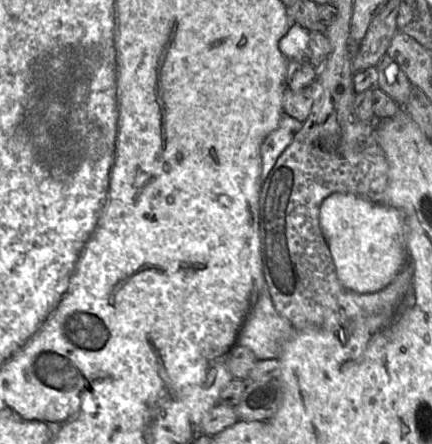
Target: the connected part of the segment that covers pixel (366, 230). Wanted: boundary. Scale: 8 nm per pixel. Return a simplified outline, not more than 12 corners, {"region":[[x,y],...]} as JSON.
{"region":[[336,192],[319,227],[338,279],[362,294],[406,264],[404,217]]}

